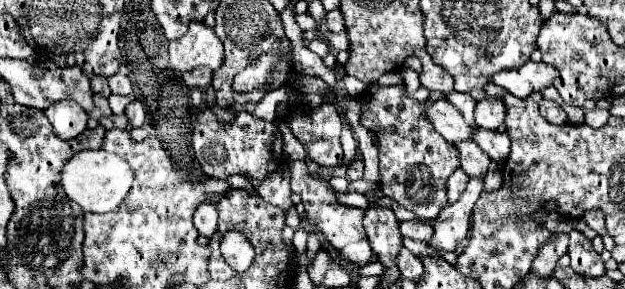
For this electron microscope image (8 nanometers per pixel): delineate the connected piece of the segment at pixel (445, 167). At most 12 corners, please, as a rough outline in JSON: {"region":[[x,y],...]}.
{"region":[[371,85],[361,123],[379,147],[381,193],[433,221],[457,147],[401,85]]}

